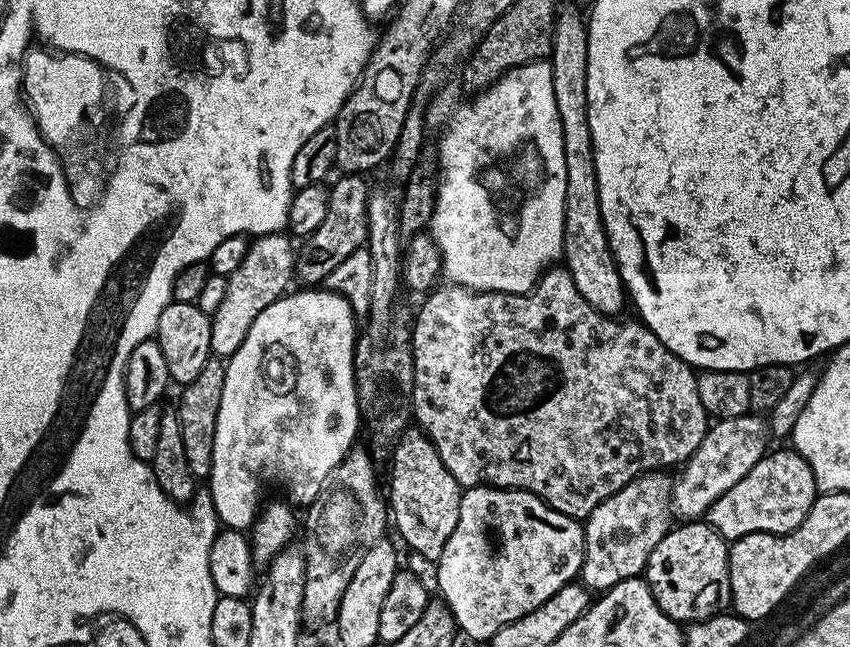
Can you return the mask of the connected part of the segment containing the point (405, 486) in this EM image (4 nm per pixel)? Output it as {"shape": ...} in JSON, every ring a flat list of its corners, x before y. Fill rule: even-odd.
{"shape":[[416,426,404,430,391,449,390,480,386,482,389,513,393,527,408,544,409,551,437,560,450,534,457,528,463,496,460,483,445,468,436,448],[393,451,393,452,392,452]]}

